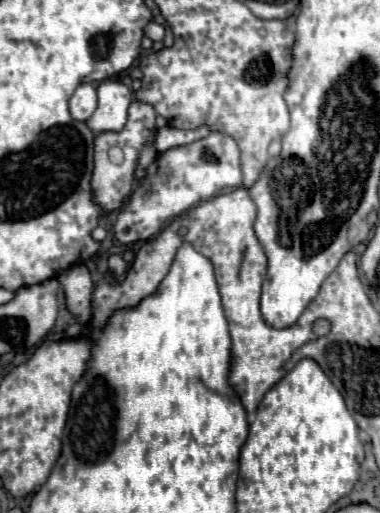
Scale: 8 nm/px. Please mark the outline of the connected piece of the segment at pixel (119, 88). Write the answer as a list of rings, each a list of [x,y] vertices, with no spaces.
[[[103,80],[97,86],[97,108],[87,120],[87,126],[99,134],[107,130],[123,130],[127,108],[133,102],[133,90],[119,80]]]

